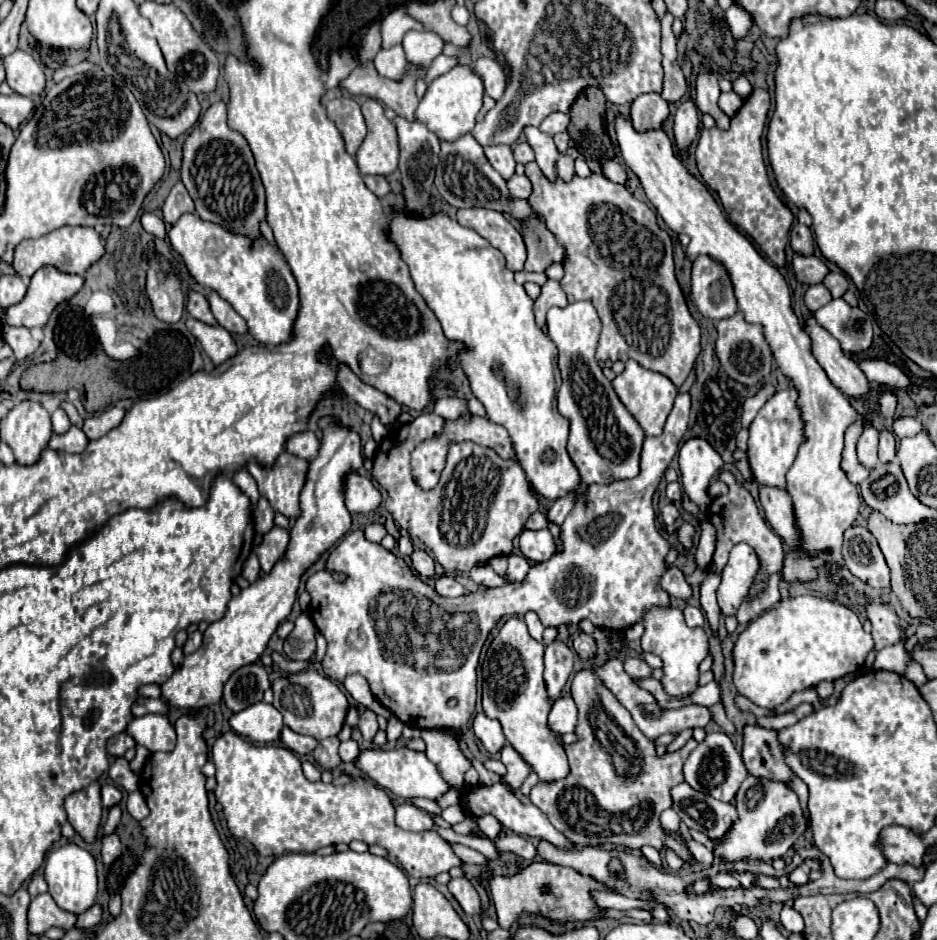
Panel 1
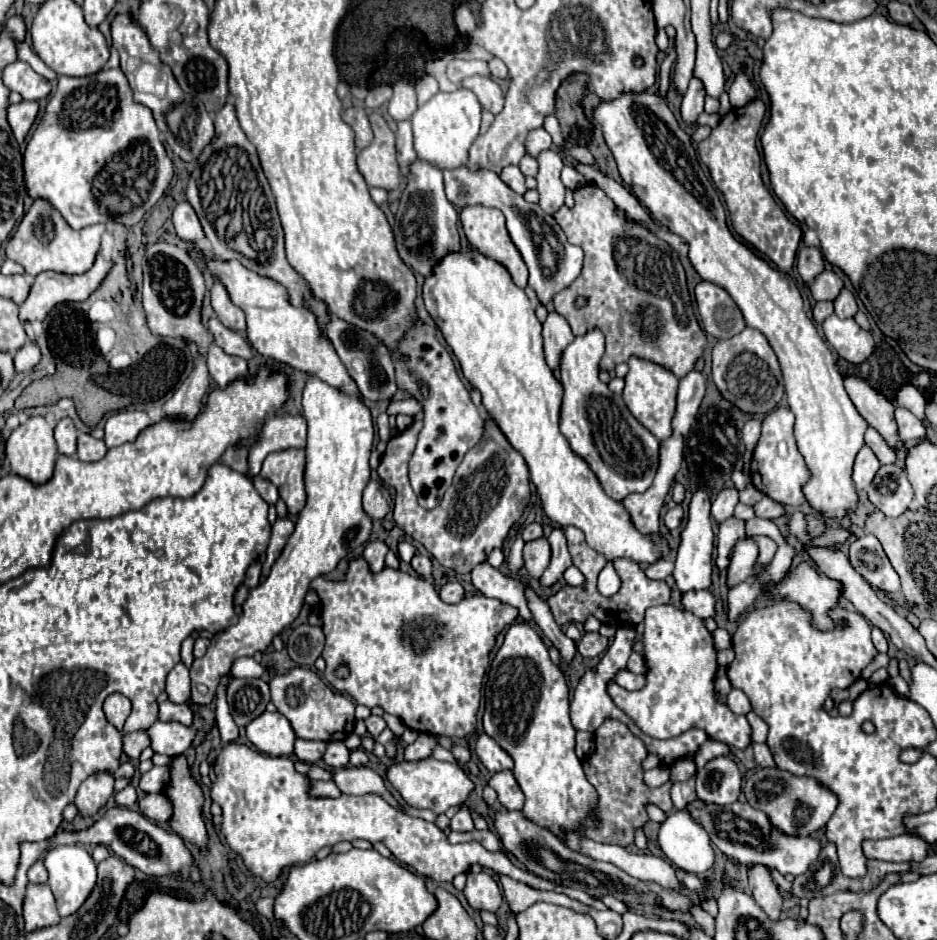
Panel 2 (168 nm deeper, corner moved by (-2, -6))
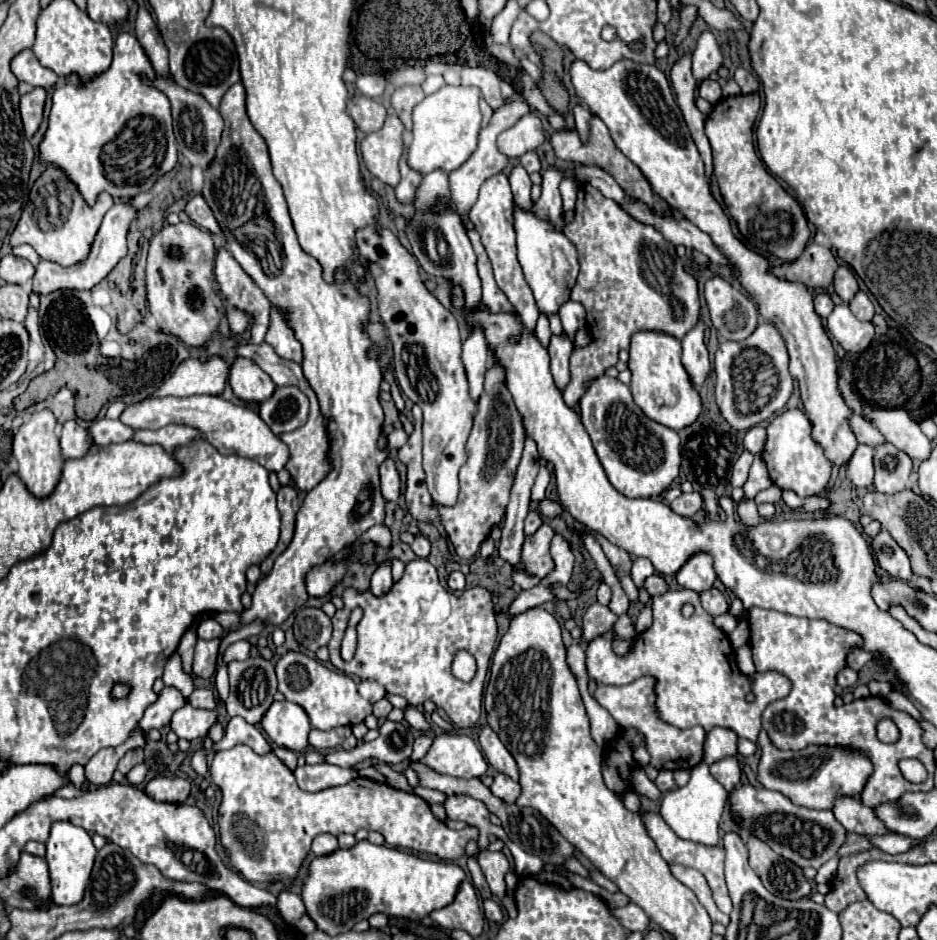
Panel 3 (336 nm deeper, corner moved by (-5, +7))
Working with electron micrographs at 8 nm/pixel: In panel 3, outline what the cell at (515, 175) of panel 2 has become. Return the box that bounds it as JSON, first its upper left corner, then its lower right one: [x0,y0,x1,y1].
[509,164,533,212]

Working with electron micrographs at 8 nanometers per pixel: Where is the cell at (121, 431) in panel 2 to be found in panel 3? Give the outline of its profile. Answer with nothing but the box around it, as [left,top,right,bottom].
[121,396,289,472]

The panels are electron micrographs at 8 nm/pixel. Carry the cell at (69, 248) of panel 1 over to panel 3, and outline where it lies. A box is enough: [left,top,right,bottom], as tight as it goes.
[11,166,113,266]

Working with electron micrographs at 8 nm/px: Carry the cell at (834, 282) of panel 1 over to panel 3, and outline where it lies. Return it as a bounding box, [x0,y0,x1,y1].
[849,292,875,322]

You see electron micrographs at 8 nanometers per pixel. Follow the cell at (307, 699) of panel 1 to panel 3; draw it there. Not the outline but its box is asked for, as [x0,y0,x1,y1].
[275,650,371,730]

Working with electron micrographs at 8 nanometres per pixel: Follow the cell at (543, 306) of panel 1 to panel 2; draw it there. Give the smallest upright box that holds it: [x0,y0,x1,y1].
[542,311,574,369]

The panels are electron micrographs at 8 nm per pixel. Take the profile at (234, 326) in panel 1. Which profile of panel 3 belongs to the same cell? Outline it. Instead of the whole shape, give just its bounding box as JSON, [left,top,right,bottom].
[215,248,271,342]

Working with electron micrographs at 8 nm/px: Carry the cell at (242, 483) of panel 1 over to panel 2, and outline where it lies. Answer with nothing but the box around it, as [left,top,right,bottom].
[248,415,306,479]

